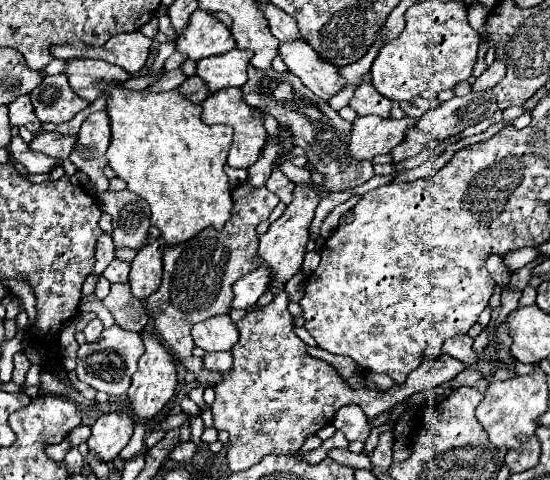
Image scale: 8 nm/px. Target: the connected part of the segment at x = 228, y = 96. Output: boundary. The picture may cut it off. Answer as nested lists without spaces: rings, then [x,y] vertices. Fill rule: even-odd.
[[[225,88],[223,92],[209,94],[209,98],[201,106],[203,106],[203,114],[201,114],[203,124],[229,124],[235,132],[227,164],[233,168],[249,168],[251,164],[255,164],[257,156],[261,156],[261,148],[265,148],[265,140],[267,140],[267,132],[263,126],[265,120],[259,110],[251,108],[245,102],[241,88]]]

